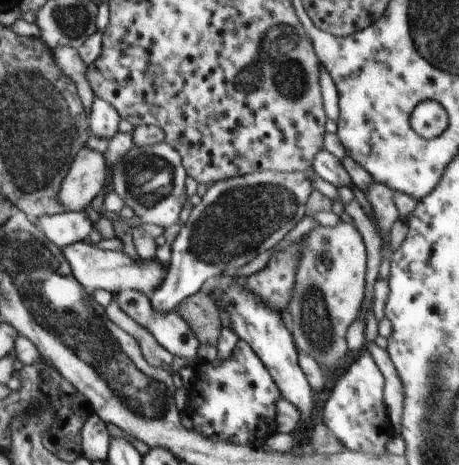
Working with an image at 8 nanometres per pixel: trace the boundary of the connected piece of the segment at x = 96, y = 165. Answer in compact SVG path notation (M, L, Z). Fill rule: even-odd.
M84 147L63 178L58 200L68 212L80 212L90 207L106 183L106 159L100 152Z

